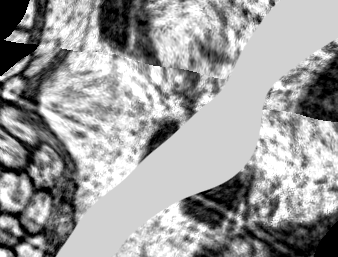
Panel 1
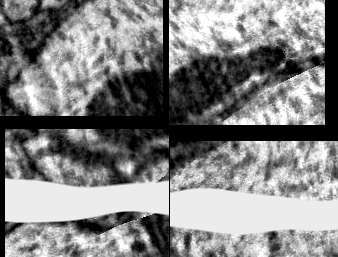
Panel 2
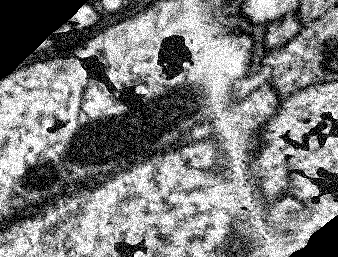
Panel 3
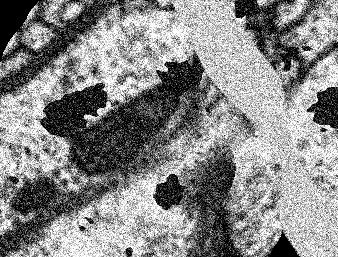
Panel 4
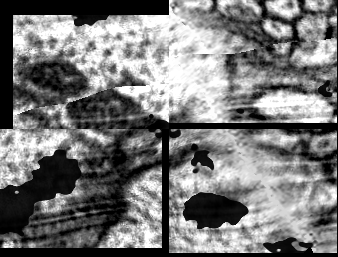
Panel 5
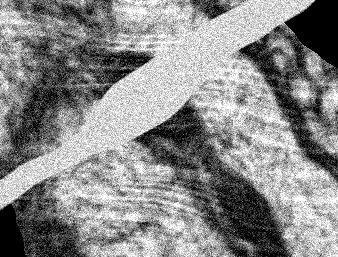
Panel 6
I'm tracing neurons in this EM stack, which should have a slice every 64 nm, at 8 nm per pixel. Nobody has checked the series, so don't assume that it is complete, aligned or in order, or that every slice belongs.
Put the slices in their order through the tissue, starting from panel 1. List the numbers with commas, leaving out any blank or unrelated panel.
1, 6, 2, 3, 4, 5

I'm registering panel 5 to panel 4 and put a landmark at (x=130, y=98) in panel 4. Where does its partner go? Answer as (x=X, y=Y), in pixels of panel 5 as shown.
(x=156, y=109)

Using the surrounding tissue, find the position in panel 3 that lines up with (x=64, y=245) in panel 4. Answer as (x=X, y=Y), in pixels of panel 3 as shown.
(x=61, y=232)

